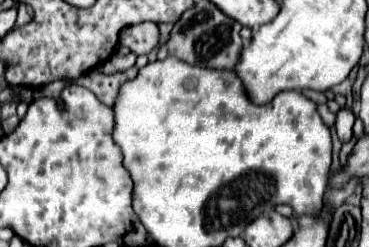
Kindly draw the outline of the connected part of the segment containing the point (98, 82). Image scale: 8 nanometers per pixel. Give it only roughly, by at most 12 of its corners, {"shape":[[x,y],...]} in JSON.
{"shape":[[94,69],[76,83],[102,103],[114,105],[126,73],[104,75]]}

